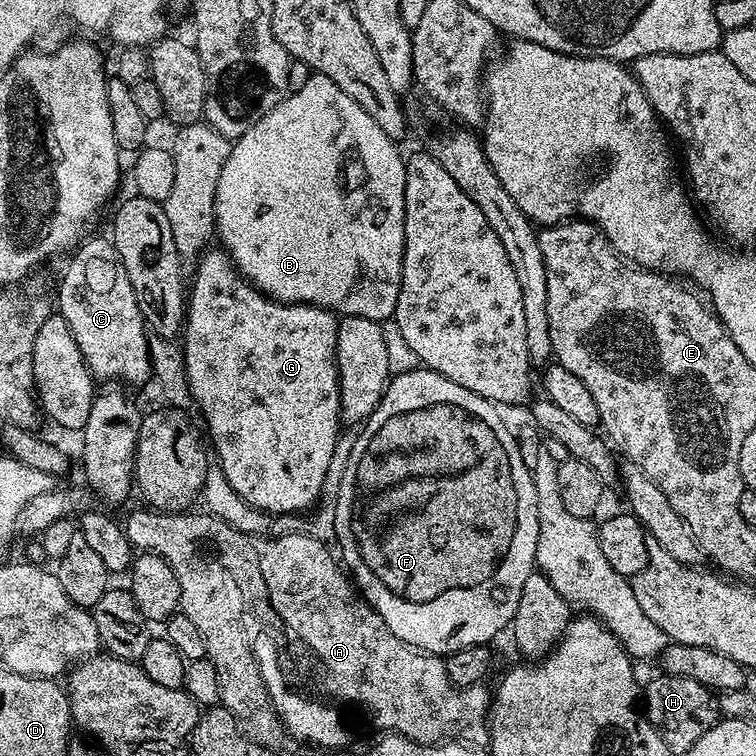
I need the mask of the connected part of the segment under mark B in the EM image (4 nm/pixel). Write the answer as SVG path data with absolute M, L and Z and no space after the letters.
M319 74L312 77L304 84L304 92L293 91L280 106L270 110L255 124L246 130L231 145L229 157L222 166L221 176L218 178L215 203L215 227L218 229L218 238L229 256L232 257L236 271L245 280L256 285L256 289L265 296L271 296L273 300L281 304L315 304L317 308L325 308L326 311L345 316L361 316L362 318L383 322L393 319L400 283L402 282L402 258L404 257L404 195L406 194L406 160L398 149L397 141L391 140L330 78Z

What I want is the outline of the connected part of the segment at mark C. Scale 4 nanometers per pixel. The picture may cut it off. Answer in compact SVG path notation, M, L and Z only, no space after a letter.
M111 239L87 240L71 253L72 261L60 280L58 314L66 318L70 334L74 334L74 342L78 342L78 350L82 350L82 358L97 381L119 382L124 386L149 383L152 375L152 363L148 357L149 333L134 298L134 286L130 286L130 278L126 278L126 266L122 266Z

